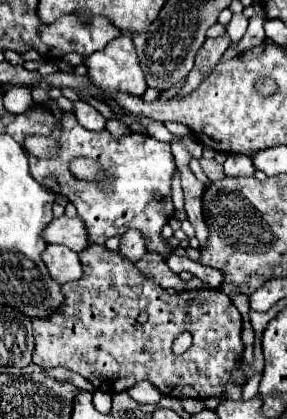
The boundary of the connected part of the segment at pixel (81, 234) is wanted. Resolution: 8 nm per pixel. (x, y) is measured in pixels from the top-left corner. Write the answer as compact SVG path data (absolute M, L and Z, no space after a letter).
M60 217L54 219L48 227L46 233L42 235L46 239L46 243L56 243L56 245L66 245L68 249L80 253L84 251L90 241L88 241L88 229L86 223L78 217Z

